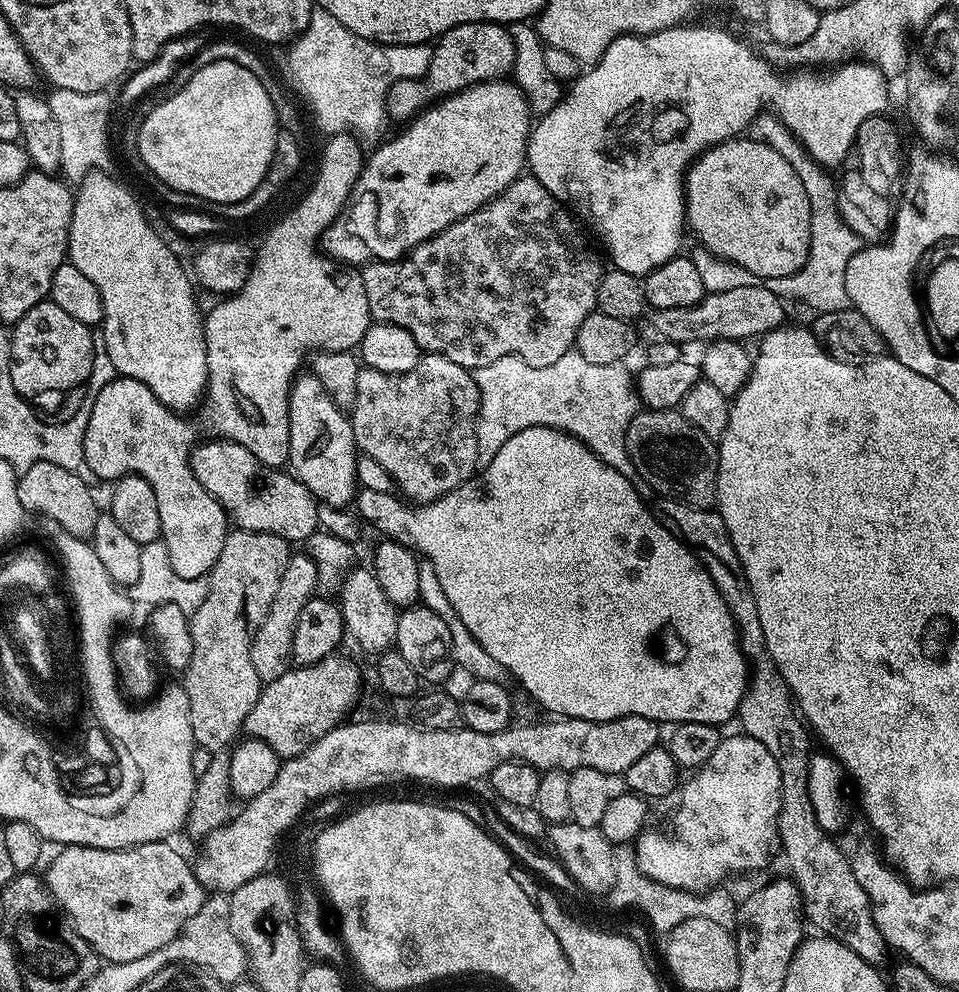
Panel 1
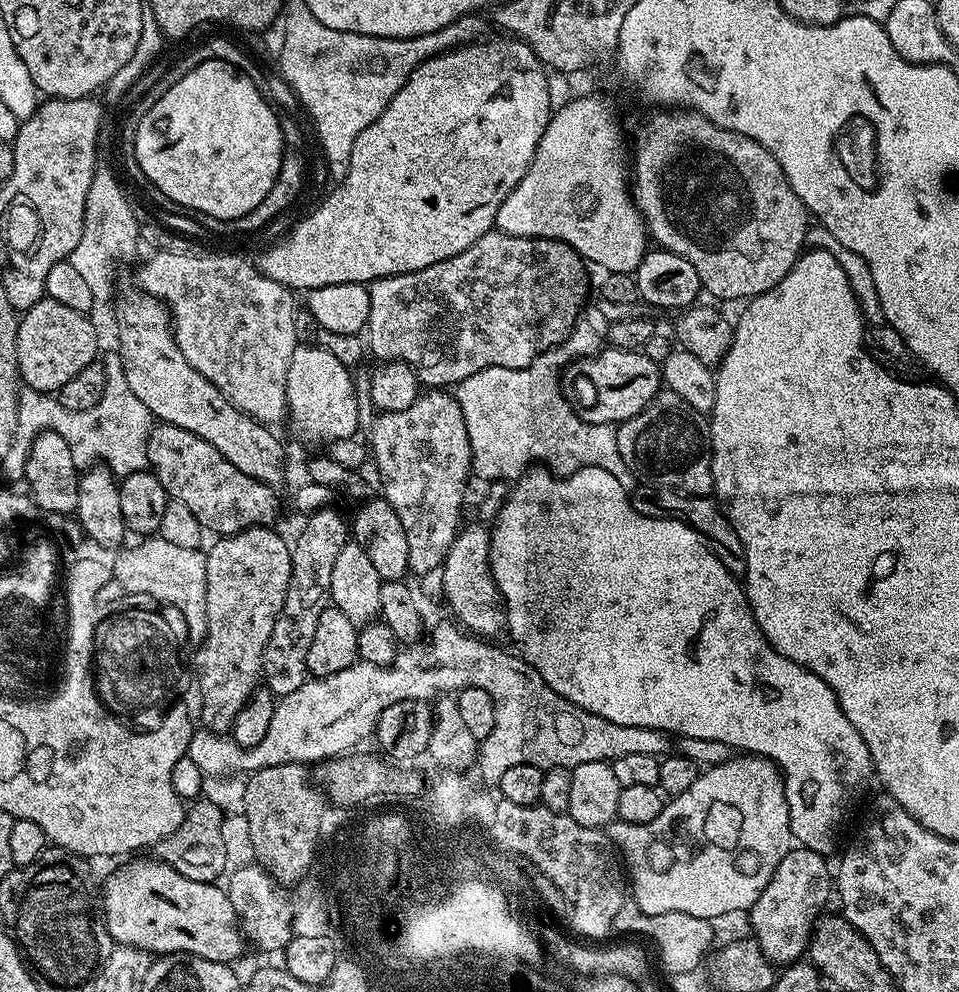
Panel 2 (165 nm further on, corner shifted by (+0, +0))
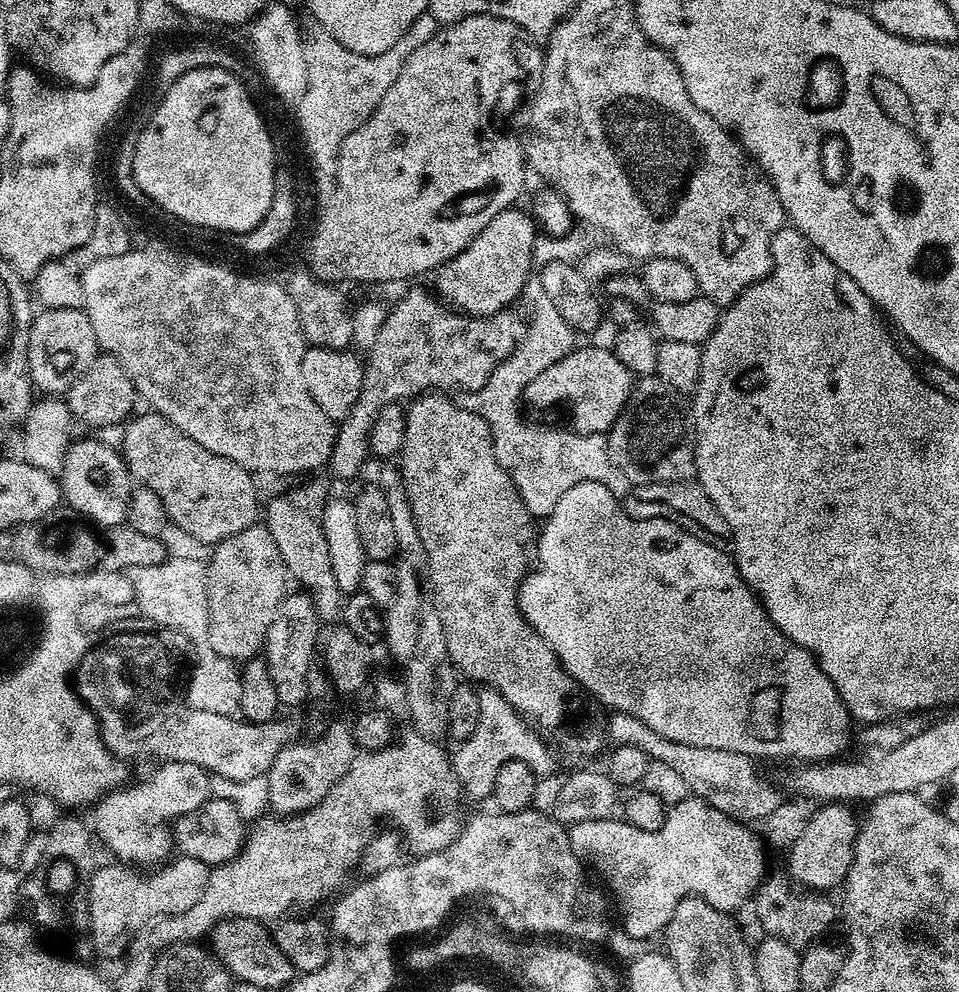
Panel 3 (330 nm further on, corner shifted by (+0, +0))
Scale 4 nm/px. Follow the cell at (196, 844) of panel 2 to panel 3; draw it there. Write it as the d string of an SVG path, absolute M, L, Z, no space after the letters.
M181 855L169 859L148 877L139 876L144 874L123 862L111 863L101 868L99 865L88 883L87 935L92 936L92 944L102 959L116 961L125 955L129 940L140 929L166 916L186 914L190 906L198 903L206 890L210 871L210 866L198 862L198 858Z

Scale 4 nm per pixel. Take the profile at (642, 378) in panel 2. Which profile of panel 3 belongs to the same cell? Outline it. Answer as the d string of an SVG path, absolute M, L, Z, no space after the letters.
M577 347L554 366L546 366L538 378L524 387L523 399L536 408L552 408L555 404L568 404L572 411L571 427L578 433L607 433L632 396L634 377L608 348Z

